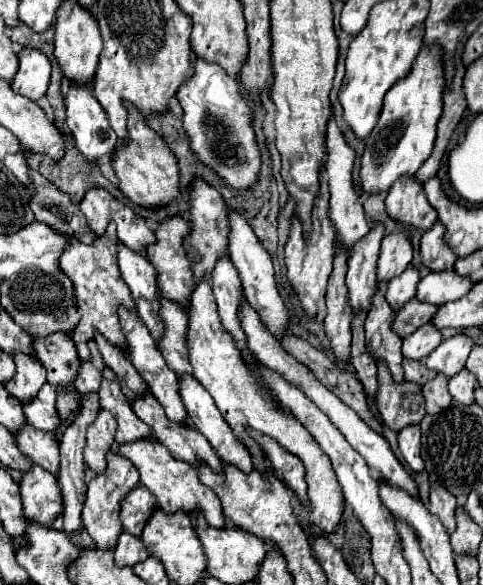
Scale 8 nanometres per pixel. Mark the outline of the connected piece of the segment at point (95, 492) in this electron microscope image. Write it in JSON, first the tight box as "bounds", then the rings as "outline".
{"bounds":[81,452,139,548],"outline":[[[109,452],[107,454],[107,470],[103,474],[95,474],[95,478],[87,484],[87,494],[85,494],[87,498],[83,504],[81,518],[83,518],[83,526],[91,534],[97,548],[107,548],[107,544],[115,546],[119,532],[123,532],[123,526],[119,520],[119,502],[131,488],[137,486],[137,482],[139,482],[137,468],[127,458]]]}

